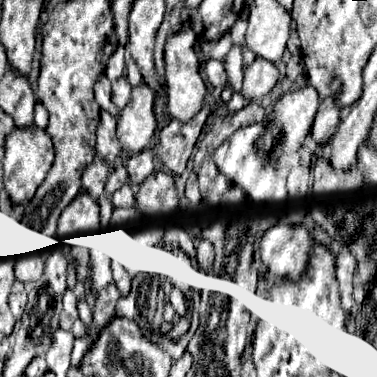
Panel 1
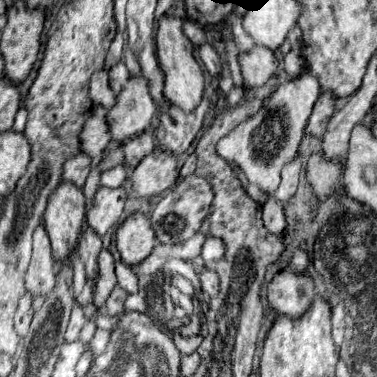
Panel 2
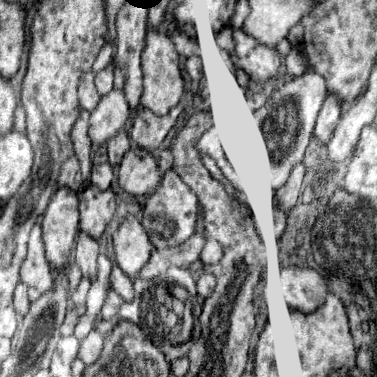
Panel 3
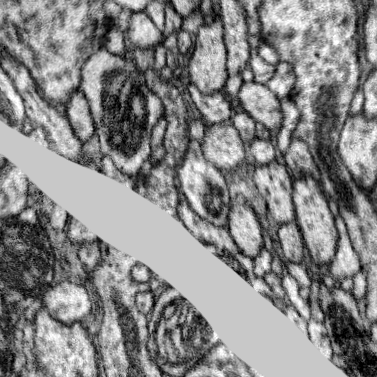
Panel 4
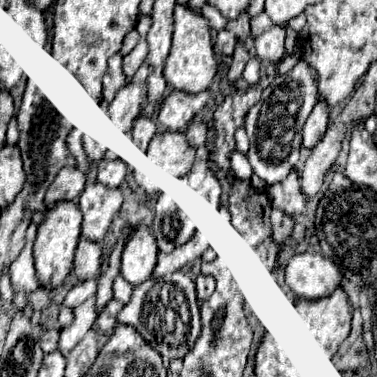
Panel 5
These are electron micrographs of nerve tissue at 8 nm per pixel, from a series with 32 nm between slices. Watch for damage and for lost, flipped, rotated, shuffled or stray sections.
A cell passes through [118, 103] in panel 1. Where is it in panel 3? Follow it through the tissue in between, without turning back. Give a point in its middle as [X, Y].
[104, 81]

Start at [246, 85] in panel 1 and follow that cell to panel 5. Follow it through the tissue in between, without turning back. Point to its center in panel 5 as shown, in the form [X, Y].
[270, 46]

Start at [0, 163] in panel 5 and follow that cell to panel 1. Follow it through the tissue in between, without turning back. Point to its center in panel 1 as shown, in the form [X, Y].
[29, 152]

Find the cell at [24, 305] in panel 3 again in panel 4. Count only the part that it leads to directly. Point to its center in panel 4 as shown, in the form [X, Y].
[359, 282]

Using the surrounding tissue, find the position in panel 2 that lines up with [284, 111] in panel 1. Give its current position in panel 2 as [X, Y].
[283, 104]

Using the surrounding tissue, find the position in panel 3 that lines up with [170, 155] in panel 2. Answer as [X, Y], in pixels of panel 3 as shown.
[144, 155]

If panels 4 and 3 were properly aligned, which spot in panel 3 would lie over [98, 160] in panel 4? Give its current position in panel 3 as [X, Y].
[306, 169]

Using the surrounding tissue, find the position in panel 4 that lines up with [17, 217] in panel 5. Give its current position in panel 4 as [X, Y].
[350, 201]

